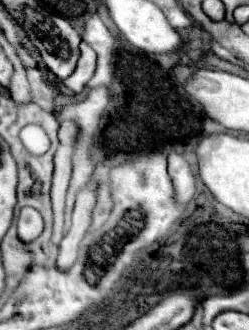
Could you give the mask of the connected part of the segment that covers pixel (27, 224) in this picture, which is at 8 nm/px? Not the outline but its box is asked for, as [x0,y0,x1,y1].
[17,208,43,242]

